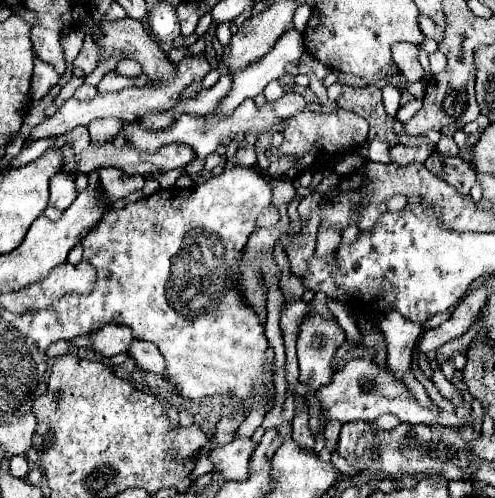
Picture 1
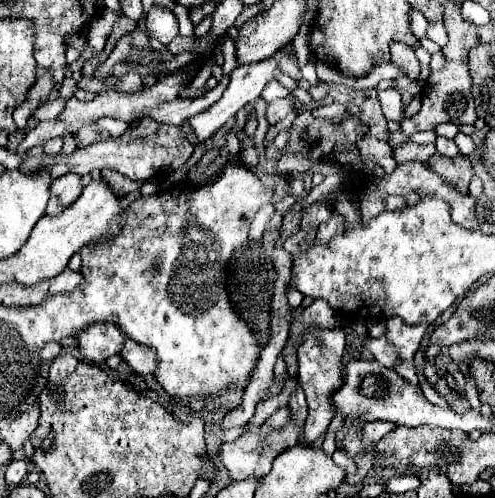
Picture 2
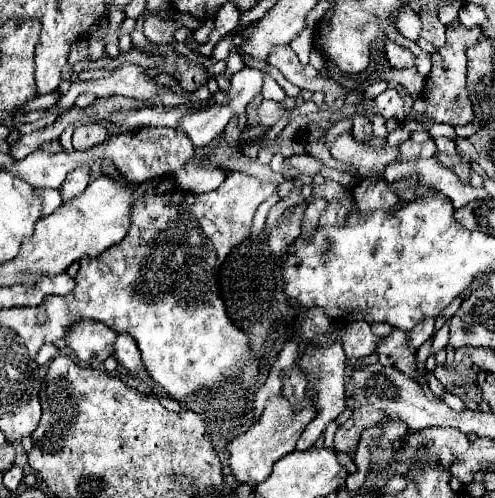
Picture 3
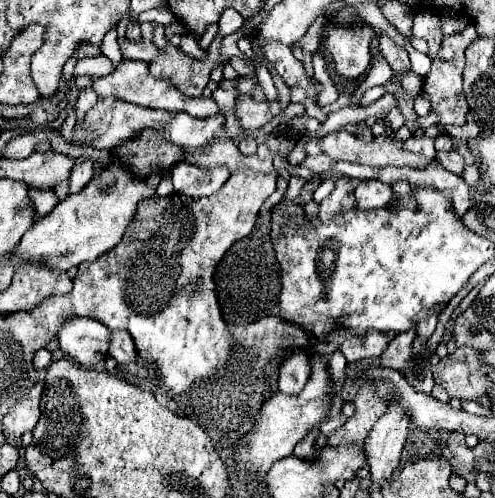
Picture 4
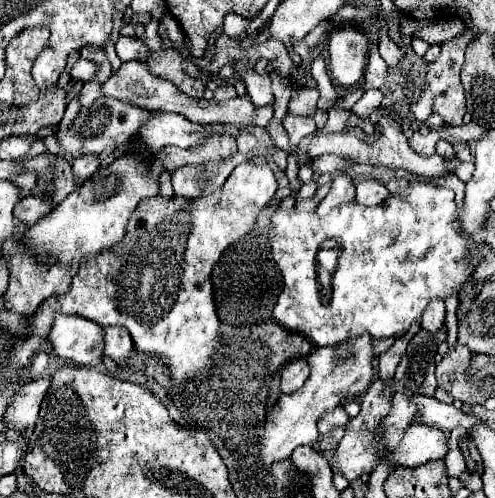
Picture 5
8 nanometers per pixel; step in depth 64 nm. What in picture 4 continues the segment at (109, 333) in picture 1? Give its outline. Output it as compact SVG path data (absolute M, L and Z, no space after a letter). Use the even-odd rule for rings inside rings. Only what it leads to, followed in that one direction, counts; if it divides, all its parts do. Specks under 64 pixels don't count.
M92 318L62 320L58 330L60 350L80 366L92 368L106 358L110 330Z

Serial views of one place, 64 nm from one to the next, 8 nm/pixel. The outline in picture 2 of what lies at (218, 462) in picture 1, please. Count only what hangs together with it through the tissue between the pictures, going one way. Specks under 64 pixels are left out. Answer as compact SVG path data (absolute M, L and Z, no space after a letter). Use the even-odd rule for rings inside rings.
M292 418L286 426L282 428L266 428L266 426L252 426L250 430L246 430L240 438L236 438L234 442L226 442L220 448L220 458L222 464L226 466L228 474L232 480L246 480L246 478L264 478L270 472L270 466L274 462L274 458L284 452L290 446L296 446L300 434L300 426L296 424L296 420Z

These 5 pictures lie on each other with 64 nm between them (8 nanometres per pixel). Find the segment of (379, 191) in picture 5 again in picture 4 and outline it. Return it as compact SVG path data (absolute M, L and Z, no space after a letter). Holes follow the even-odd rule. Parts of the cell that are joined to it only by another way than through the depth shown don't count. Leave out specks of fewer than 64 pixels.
M364 180L356 186L356 206L358 208L382 208L392 202L392 188L380 180Z

